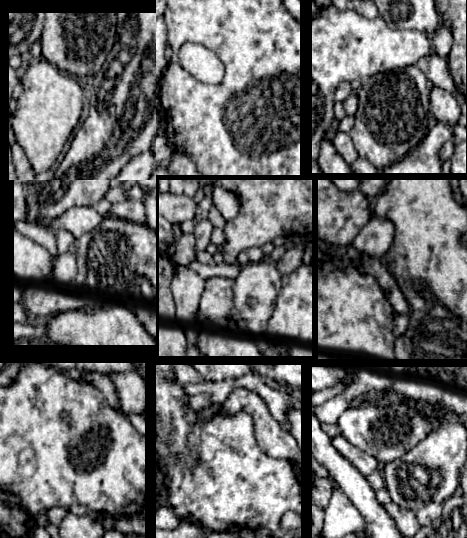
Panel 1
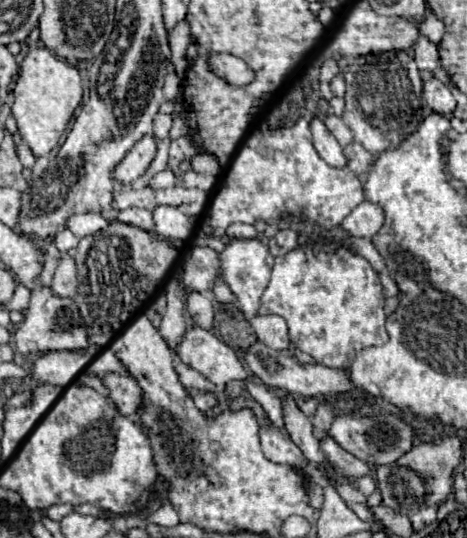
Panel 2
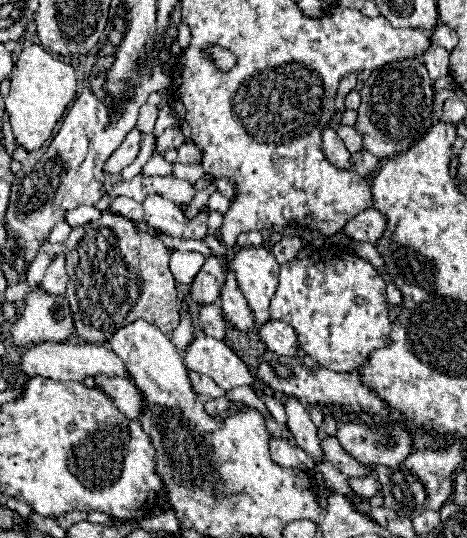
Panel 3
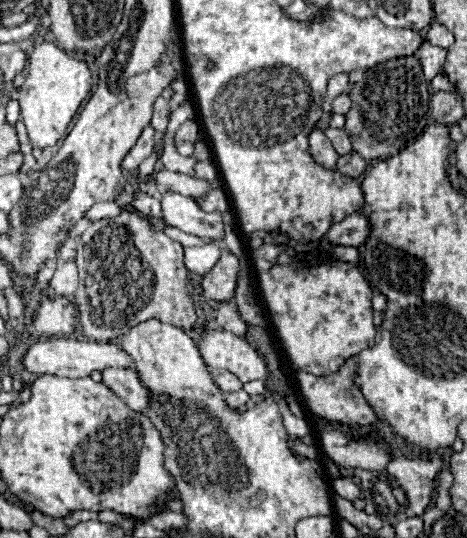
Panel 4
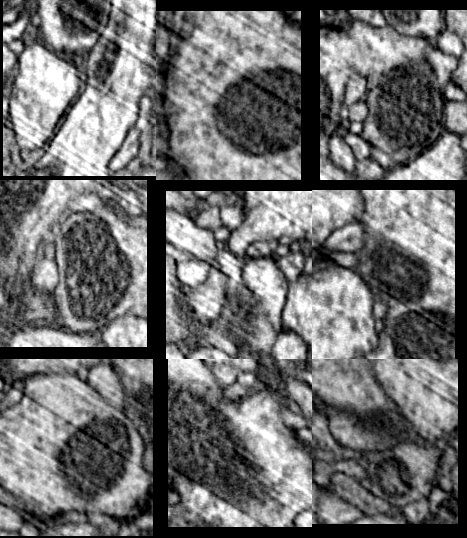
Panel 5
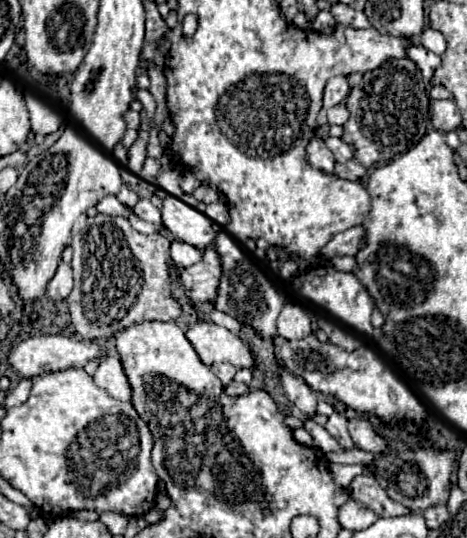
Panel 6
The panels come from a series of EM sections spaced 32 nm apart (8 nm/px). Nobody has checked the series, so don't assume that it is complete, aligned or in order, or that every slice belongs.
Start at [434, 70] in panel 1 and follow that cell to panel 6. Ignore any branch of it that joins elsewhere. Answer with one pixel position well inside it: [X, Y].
[429, 63]

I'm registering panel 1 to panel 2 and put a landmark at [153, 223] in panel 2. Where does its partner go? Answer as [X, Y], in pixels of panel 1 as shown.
[149, 220]

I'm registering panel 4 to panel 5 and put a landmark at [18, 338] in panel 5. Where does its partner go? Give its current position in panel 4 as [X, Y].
[33, 348]

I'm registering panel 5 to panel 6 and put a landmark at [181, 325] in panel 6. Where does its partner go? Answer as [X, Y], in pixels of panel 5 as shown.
[182, 348]

